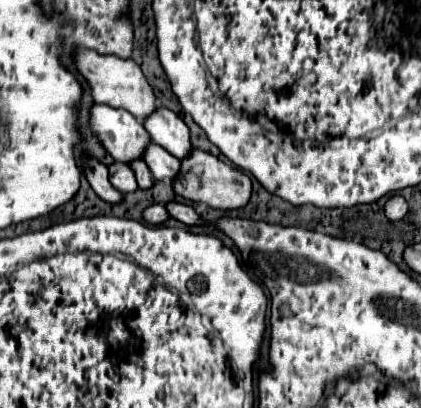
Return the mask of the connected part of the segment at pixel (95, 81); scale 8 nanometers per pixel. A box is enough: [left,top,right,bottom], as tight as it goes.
[72,47,156,121]

